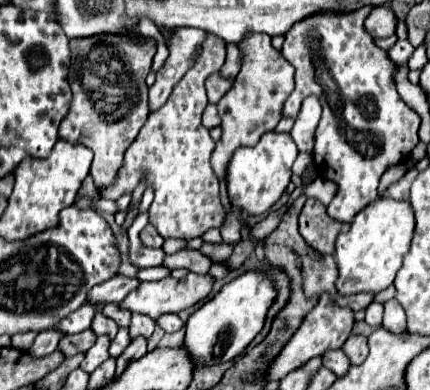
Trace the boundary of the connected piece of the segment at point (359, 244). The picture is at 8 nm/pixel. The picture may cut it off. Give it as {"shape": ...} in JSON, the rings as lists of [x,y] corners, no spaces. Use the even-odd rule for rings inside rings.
{"shape":[[[380,197],[370,203],[362,213],[354,217],[350,229],[340,233],[336,239],[336,265],[338,281],[336,291],[340,295],[354,293],[380,293],[390,287],[396,279],[398,269],[402,267],[402,257],[410,249],[414,235],[414,213],[408,201],[394,201],[390,197]]]}

